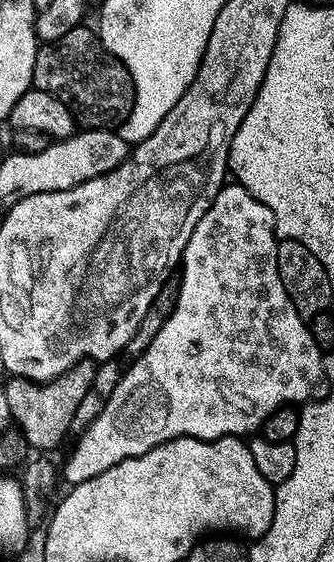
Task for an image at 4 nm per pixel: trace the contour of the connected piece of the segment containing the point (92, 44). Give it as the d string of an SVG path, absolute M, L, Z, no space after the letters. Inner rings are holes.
M86 25L69 29L64 37L42 43L36 53L33 86L58 98L83 128L109 128L113 119L122 119L122 115L126 115L126 107L130 107L130 83L126 83L128 78L126 63L110 54L98 38L97 30L90 28L89 31Z

